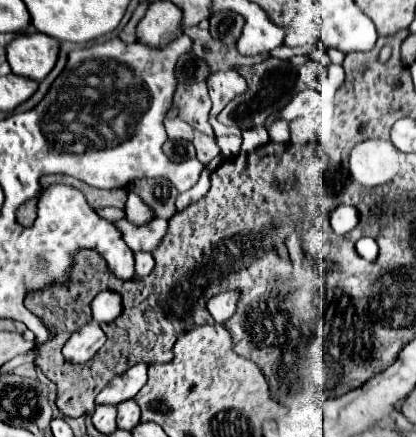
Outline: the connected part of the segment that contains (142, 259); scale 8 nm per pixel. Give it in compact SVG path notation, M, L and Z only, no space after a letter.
M137 253L135 255L135 271L137 271L137 277L147 277L155 267L155 259L151 253Z

